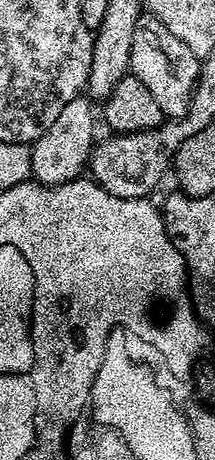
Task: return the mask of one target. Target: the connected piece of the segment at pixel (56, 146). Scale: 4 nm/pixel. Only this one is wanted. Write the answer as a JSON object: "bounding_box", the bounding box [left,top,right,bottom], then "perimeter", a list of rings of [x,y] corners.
{"bounding_box":[31,96,96,186],"perimeter":[[[81,96],[70,100],[62,113],[54,119],[54,124],[42,132],[38,141],[31,143],[32,175],[39,185],[57,186],[73,182],[75,178],[81,177],[89,165],[94,137],[92,133],[96,130],[96,122],[92,119],[93,103],[87,97]]]}

